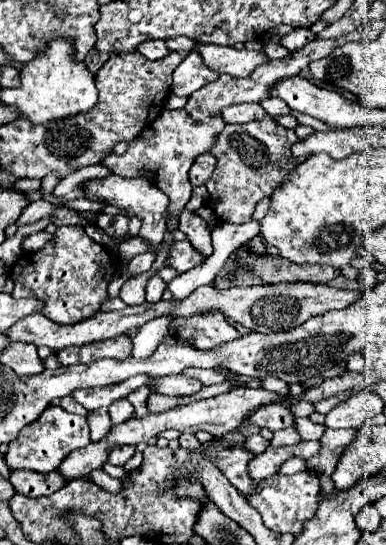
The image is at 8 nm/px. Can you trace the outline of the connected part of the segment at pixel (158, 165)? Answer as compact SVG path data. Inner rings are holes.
M316 39L316 41L308 43L306 47L290 53L284 59L262 63L248 77L220 75L216 81L208 83L208 87L200 87L200 91L194 91L188 97L188 103L182 109L178 109L178 111L164 109L160 113L160 117L150 125L150 129L154 131L154 137L146 139L146 137L140 135L134 141L130 141L128 151L122 157L110 153L102 163L106 167L110 167L114 171L114 175L120 175L120 177L126 177L126 179L143 177L148 181L152 181L158 189L162 189L170 197L172 219L168 221L168 231L178 229L178 215L184 209L184 205L188 203L190 191L192 191L192 185L188 181L188 169L200 153L208 153L212 149L212 145L216 141L216 135L226 125L220 117L220 109L228 107L228 105L234 105L234 103L258 103L266 97L270 97L270 87L276 81L280 81L284 77L298 75L302 71L302 67L308 67L314 59L322 59L322 57L330 55L336 45L338 45L338 41L334 41L334 39L330 39L330 41Z

